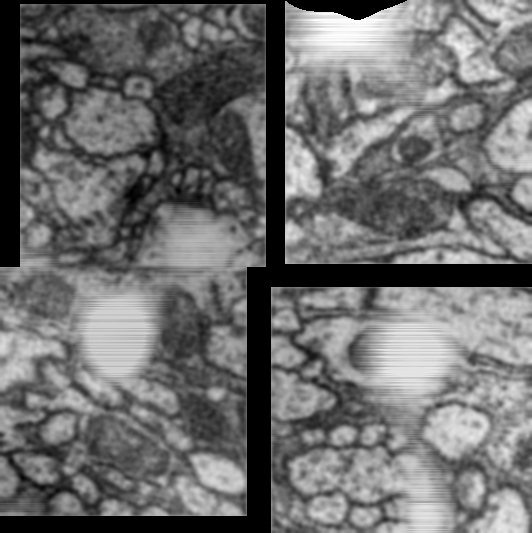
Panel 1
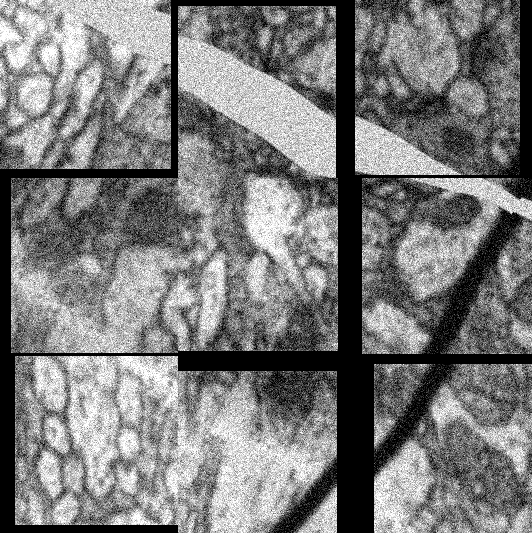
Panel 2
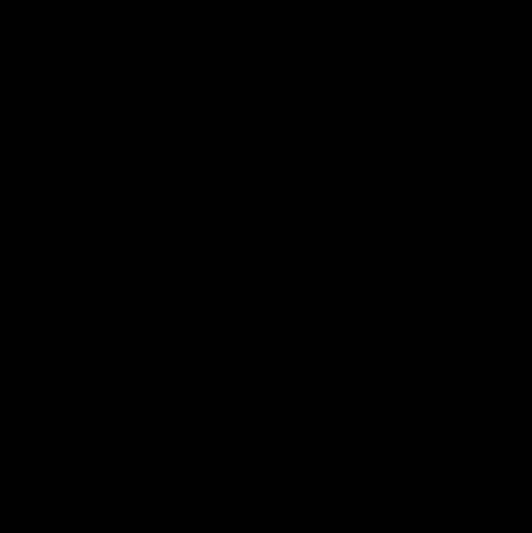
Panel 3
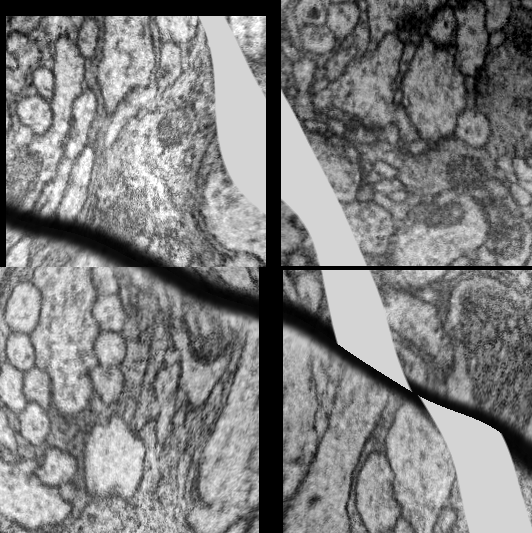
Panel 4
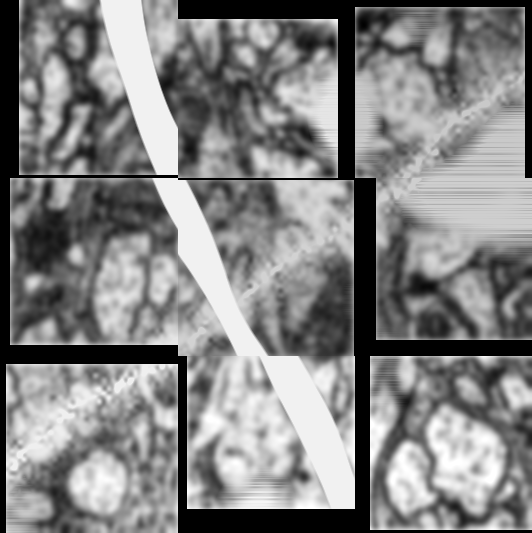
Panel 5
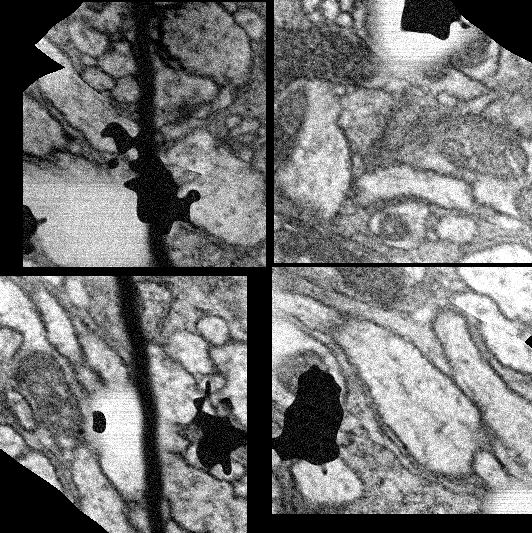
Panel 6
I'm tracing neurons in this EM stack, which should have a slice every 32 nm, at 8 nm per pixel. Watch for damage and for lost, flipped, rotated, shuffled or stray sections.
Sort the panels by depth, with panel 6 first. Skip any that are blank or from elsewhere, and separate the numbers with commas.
6, 1, 5, 4, 2

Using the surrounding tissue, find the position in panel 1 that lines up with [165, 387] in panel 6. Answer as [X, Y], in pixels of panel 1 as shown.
[277, 394]

